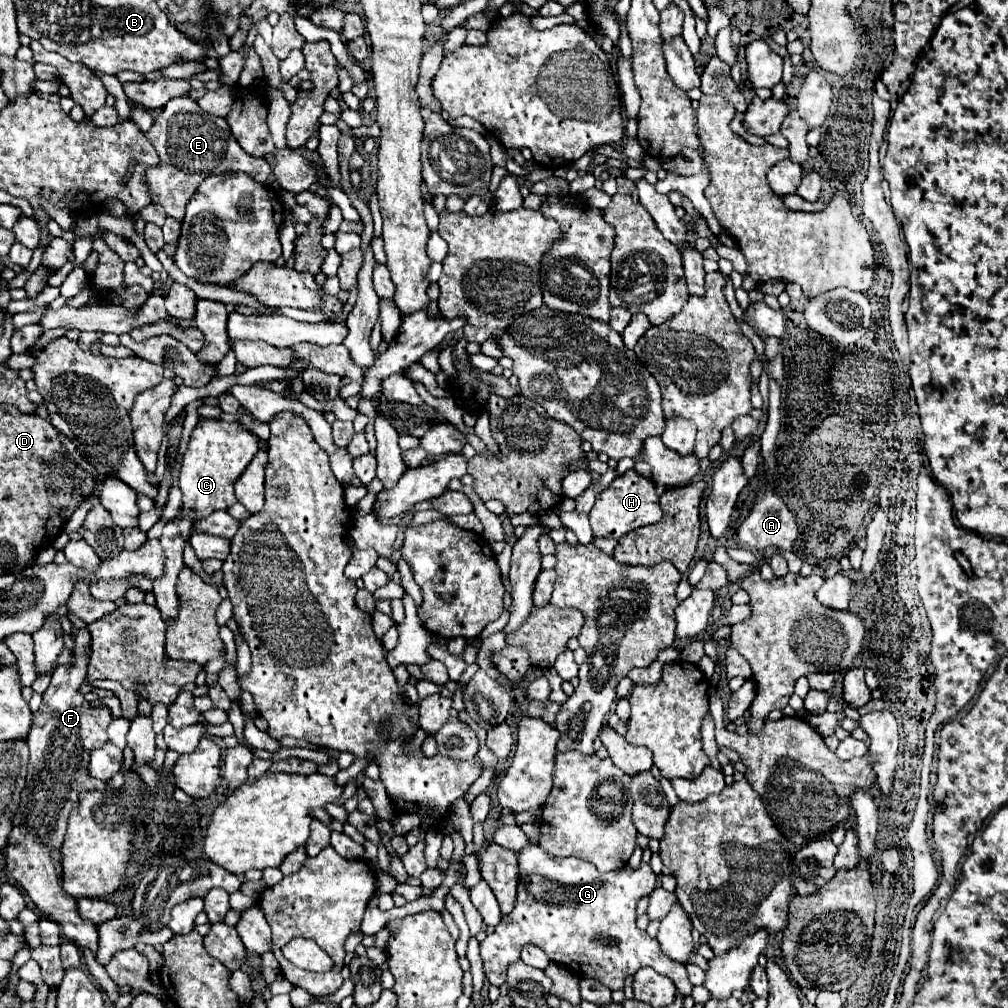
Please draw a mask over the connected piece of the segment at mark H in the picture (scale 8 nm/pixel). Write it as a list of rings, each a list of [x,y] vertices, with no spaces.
[[[630,469],[624,475],[618,475],[610,487],[606,487],[604,491],[598,493],[596,503],[594,503],[592,511],[588,513],[588,517],[590,517],[594,535],[620,539],[628,531],[658,523],[662,519],[662,509],[658,503],[658,493],[656,493],[654,483],[650,479],[638,475],[634,469]]]

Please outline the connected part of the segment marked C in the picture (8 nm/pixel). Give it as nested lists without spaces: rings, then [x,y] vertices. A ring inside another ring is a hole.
[[[202,419],[194,427],[188,449],[182,459],[178,485],[182,489],[182,507],[184,515],[190,515],[190,509],[194,509],[194,519],[202,519],[210,515],[216,509],[230,509],[236,503],[234,495],[234,483],[246,469],[246,465],[252,461],[252,457],[258,453],[258,437],[240,427],[240,423],[222,421],[222,419]]]

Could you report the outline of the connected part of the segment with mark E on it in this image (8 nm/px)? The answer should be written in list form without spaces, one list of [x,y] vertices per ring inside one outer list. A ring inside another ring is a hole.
[[[190,97],[170,99],[160,111],[160,115],[156,117],[146,137],[154,145],[160,157],[160,163],[150,167],[144,175],[146,185],[148,185],[148,195],[152,197],[152,203],[162,205],[166,215],[174,217],[176,221],[184,219],[188,201],[192,199],[198,185],[208,175],[242,171],[242,173],[248,173],[254,181],[266,183],[268,173],[270,173],[270,165],[266,163],[266,159],[256,159],[254,155],[248,155],[236,143],[226,119],[214,117],[202,111],[198,103]]]

